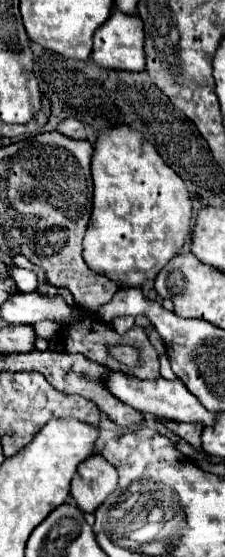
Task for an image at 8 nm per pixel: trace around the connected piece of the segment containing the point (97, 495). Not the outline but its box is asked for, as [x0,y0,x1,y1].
[70,455,116,513]

